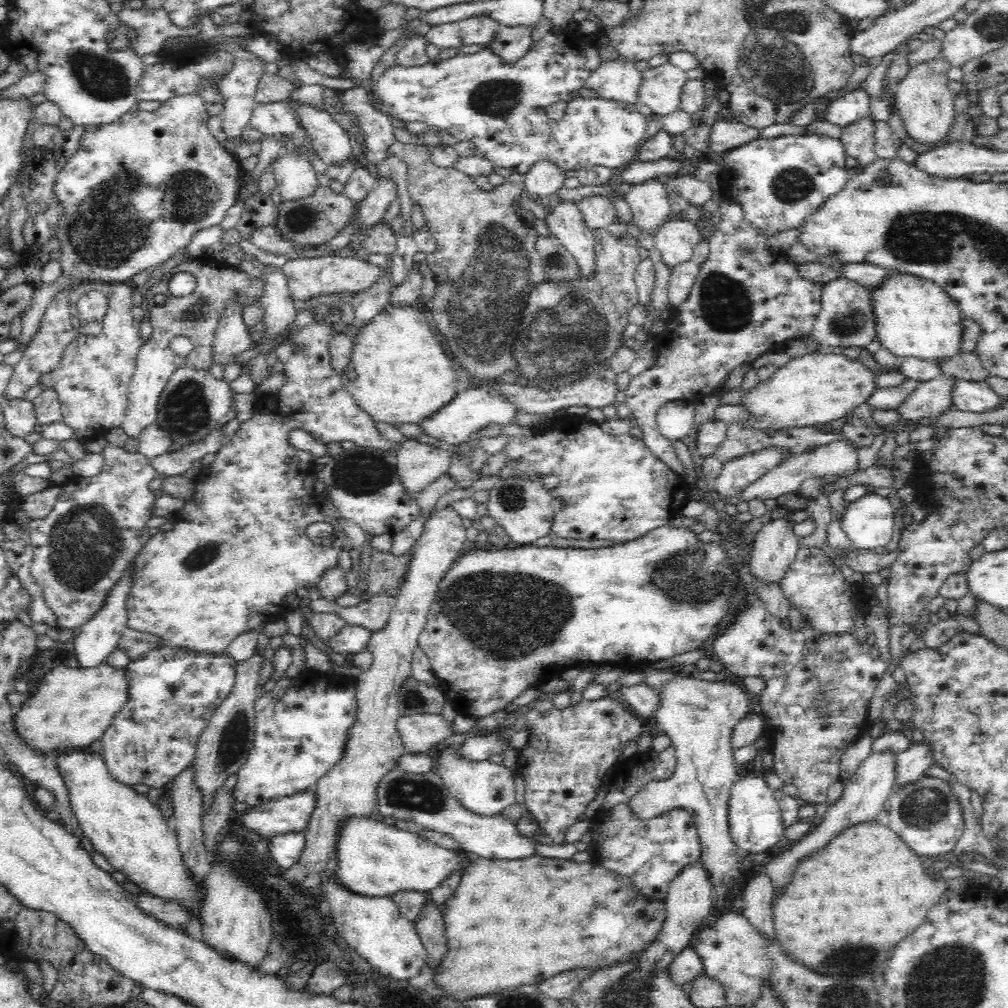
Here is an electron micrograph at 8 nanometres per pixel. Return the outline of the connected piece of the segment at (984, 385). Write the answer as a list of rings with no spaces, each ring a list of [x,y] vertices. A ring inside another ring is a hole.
[[[958,379],[952,393],[953,408],[964,412],[991,411],[1000,404],[998,396],[987,381],[972,382]]]

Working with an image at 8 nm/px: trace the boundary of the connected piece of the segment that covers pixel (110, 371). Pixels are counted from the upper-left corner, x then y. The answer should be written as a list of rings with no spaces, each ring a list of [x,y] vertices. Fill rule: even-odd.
[[[86,280],[77,282],[68,292],[70,320],[77,330],[74,340],[68,344],[60,368],[44,375],[39,383],[51,386],[61,404],[61,420],[74,431],[75,439],[84,444],[100,437],[106,437],[111,428],[118,428],[124,422],[130,381],[135,373],[138,351],[144,340],[140,336],[140,323],[132,317],[132,294],[136,287],[131,283],[108,283]],[[99,290],[109,300],[104,315],[102,332],[88,336],[79,332],[80,317],[77,302],[82,293]]]

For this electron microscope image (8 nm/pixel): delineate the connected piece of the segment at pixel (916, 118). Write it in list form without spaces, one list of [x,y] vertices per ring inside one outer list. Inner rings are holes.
[[[940,54],[936,58],[927,59],[926,62],[918,62],[909,66],[907,74],[896,86],[895,109],[908,131],[908,135],[918,143],[926,145],[940,143],[948,135],[948,130],[954,123],[957,113],[953,104],[954,97],[948,88],[950,82],[948,74],[951,67],[951,64]]]

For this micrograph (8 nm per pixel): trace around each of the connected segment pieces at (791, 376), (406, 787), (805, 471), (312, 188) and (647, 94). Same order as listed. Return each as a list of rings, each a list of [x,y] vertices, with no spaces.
[[[818,352],[804,354],[790,360],[783,367],[778,367],[766,382],[758,383],[753,389],[744,394],[740,404],[745,406],[751,414],[750,419],[744,423],[755,430],[780,431],[786,427],[800,428],[838,420],[854,412],[862,402],[866,402],[870,395],[877,390],[876,375],[878,374],[868,370],[862,362],[848,360],[841,353],[824,354]]]
[[[394,767],[378,783],[377,811],[392,819],[410,820],[426,830],[450,834],[459,843],[461,851],[477,854],[479,858],[518,860],[534,856],[536,842],[518,834],[516,822],[502,814],[480,817],[460,805],[444,786],[442,777],[436,771],[424,774],[403,772]]]
[[[843,438],[830,444],[817,446],[812,451],[806,451],[796,457],[790,457],[784,464],[779,464],[764,474],[761,479],[753,482],[745,491],[741,490],[740,497],[736,497],[733,500],[733,504],[738,505],[741,502],[749,503],[751,500],[760,500],[769,503],[773,499],[778,498],[778,496],[782,496],[782,494],[798,491],[802,482],[808,477],[823,477],[830,476],[831,474],[843,477],[846,474],[851,475],[860,471],[862,470],[858,469],[858,448],[854,447],[846,438]]]
[[[280,153],[272,171],[282,201],[311,197],[319,187],[317,172],[305,158],[296,154]]]
[[[669,60],[658,67],[649,67],[642,73],[640,103],[661,117],[680,109],[682,88],[688,78],[686,73]]]

